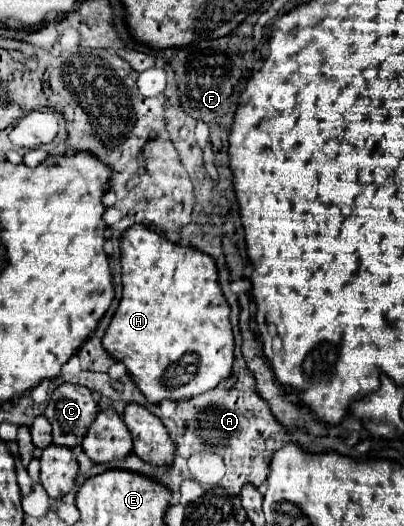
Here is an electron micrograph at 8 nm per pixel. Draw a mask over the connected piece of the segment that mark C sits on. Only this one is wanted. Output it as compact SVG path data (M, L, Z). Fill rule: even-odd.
M62 384L48 400L44 416L52 424L52 440L56 446L74 448L82 444L84 432L96 420L98 404L94 394L84 386Z

